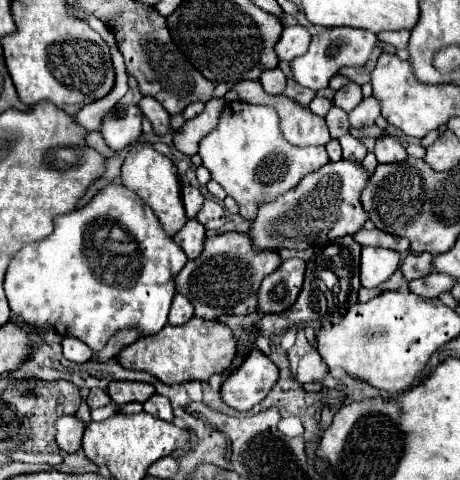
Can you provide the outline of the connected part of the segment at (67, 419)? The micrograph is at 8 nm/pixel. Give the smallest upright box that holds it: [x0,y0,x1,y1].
[57,416,85,452]

